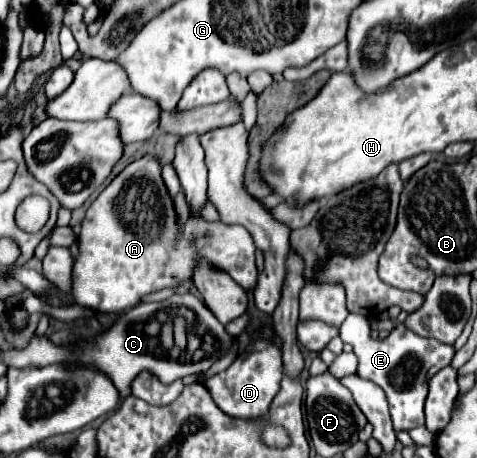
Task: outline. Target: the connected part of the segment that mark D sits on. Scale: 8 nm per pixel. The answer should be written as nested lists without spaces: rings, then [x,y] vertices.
[[[255,341],[251,343],[229,369],[213,375],[205,387],[209,389],[215,405],[235,419],[263,419],[269,413],[269,405],[273,397],[279,393],[279,381],[283,377],[283,361],[281,351],[271,341]]]

